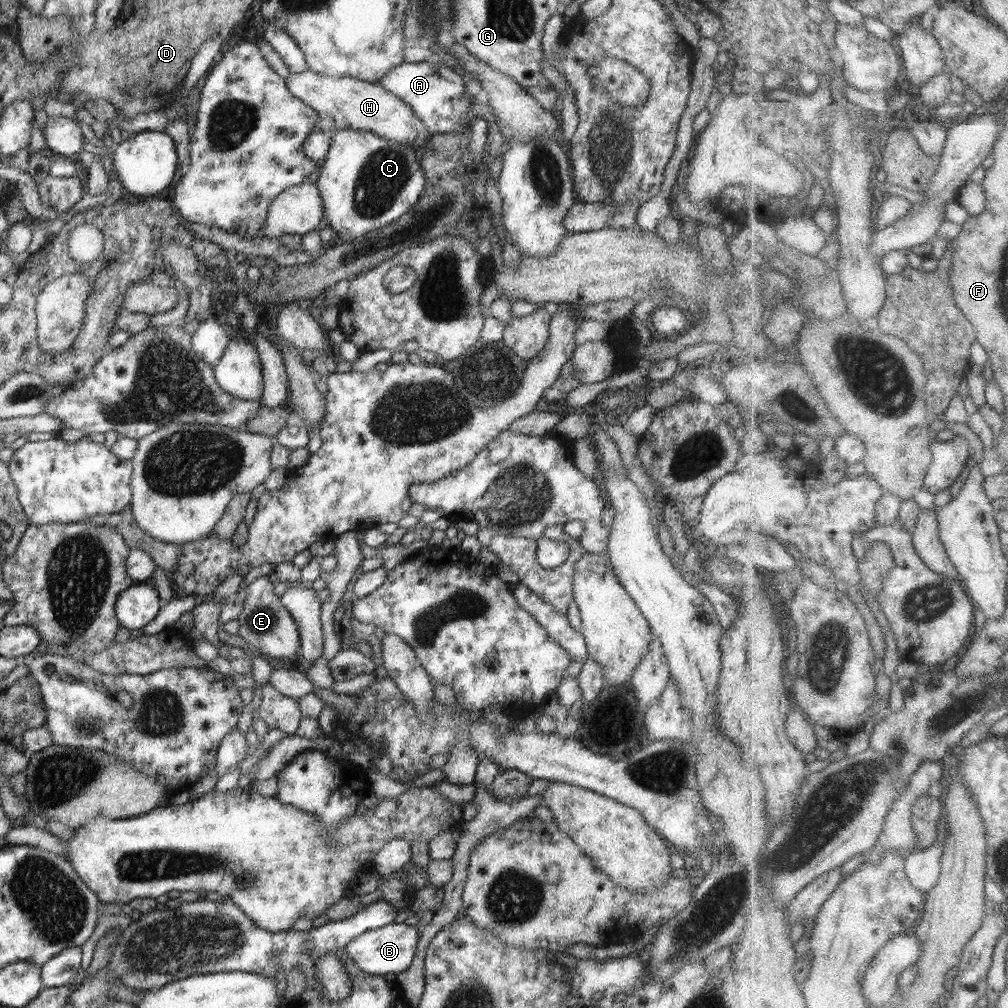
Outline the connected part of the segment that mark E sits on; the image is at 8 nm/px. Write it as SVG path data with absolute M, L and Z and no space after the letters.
M268 576L258 577L250 582L245 590L246 600L237 618L240 623L237 635L259 649L262 654L276 658L281 665L297 666L300 650L299 630L293 616L284 608L280 596L274 593L272 581Z

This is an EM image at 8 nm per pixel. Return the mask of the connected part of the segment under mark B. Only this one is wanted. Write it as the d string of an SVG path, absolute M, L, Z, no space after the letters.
M390 923L382 928L364 932L358 938L347 942L345 951L356 966L367 974L384 975L392 972L397 975L412 964L418 938L420 938L418 929L406 923Z

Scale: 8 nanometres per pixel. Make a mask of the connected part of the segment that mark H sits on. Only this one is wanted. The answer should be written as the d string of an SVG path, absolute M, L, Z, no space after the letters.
M309 69L304 72L292 73L285 78L288 90L305 105L314 109L319 116L330 116L333 123L333 130L364 130L380 135L386 140L404 144L410 148L421 151L427 144L427 140L431 136L427 131L426 125L420 120L403 100L382 88L378 83L366 82L352 77L328 77Z

